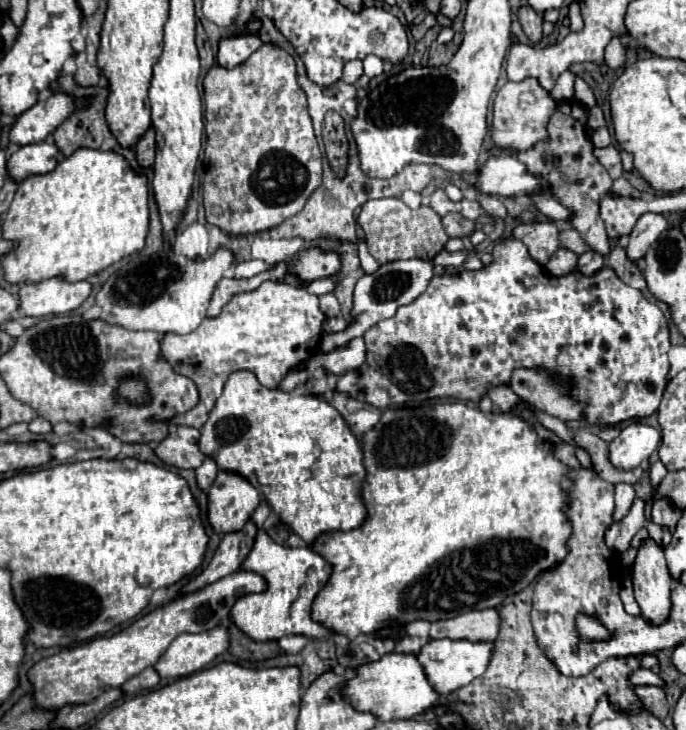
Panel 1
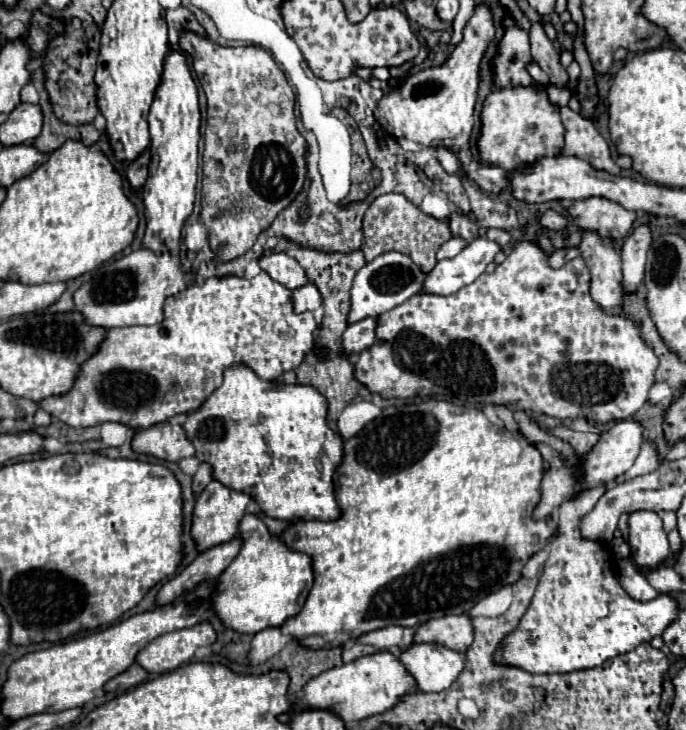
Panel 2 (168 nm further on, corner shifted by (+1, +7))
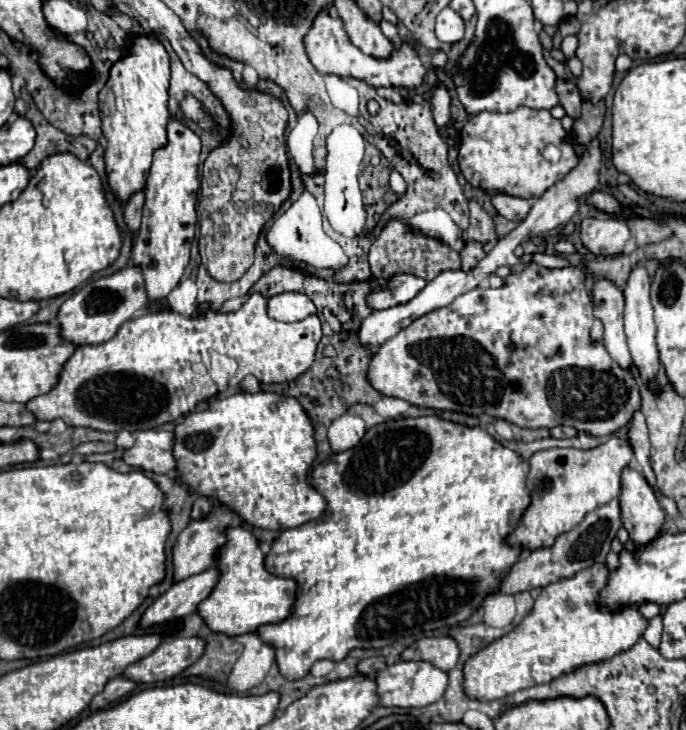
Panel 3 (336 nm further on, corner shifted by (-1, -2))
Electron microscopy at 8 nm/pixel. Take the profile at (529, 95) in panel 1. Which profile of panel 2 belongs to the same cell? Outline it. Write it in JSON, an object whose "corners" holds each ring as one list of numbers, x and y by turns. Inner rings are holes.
{"corners":[[512,87,492,91,480,111,480,137,478,137,478,153,484,163,502,167,506,173,520,171,526,165,536,163,542,157,558,157,564,147,564,125,560,121,560,111,546,97,546,91,538,91,536,87]]}

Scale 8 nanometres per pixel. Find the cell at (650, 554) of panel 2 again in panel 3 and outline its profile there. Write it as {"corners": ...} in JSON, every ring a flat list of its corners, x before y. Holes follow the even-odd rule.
{"corners":[[626,468,626,472,622,474,620,506,622,506,624,528,638,550,646,548,662,534,662,524,666,514,660,508,644,476,638,474,636,470]]}

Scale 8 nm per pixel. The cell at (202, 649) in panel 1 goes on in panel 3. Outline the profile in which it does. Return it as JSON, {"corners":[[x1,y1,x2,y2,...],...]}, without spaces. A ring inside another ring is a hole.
{"corners":[[168,636,150,656,130,664,124,676,144,684,164,682,192,666,204,654,204,650,206,642,198,636]]}

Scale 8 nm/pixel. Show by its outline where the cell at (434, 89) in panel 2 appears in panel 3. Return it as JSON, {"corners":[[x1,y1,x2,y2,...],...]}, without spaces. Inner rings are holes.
{"corners":[[492,192,490,200,494,204,494,208,498,210,498,214,502,214,508,220,516,220,522,222,530,210,528,200,526,198,518,198,518,196,510,196,504,192]]}

